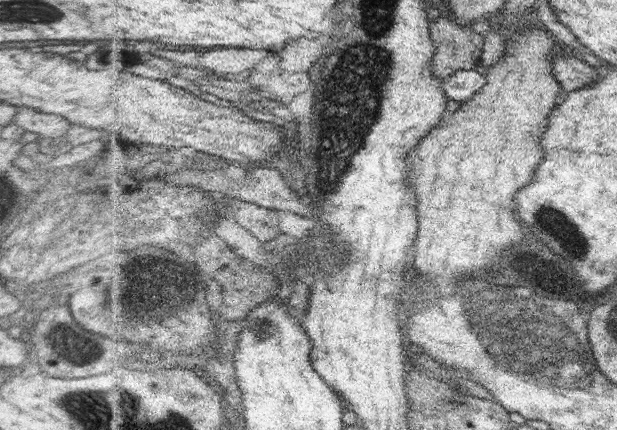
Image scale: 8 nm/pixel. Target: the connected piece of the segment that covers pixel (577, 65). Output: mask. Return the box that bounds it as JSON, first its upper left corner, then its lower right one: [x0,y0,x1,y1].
[554,53,599,93]

